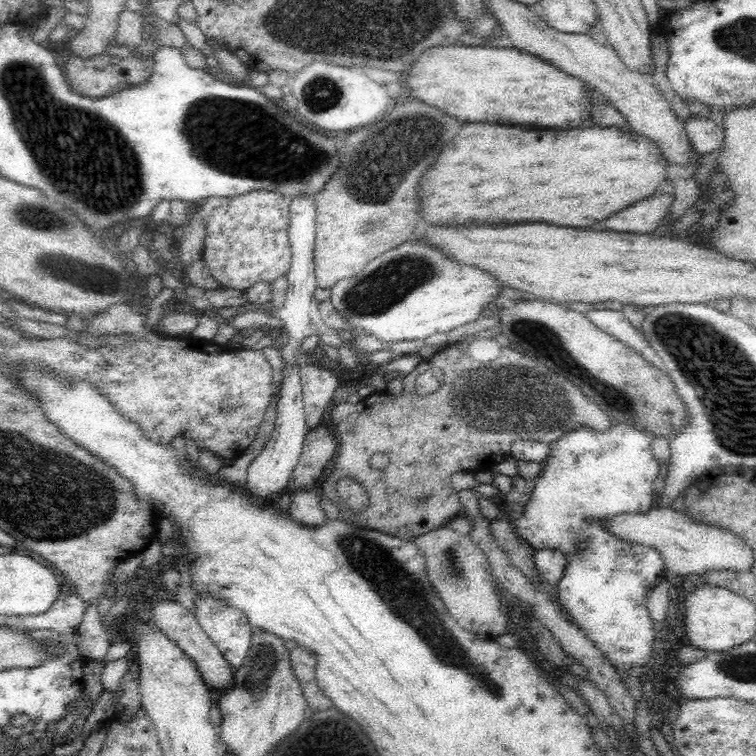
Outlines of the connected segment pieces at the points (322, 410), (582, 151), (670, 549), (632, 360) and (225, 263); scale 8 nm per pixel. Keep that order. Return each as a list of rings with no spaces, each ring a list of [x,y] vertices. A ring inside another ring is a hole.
[[[300,364],[304,414],[309,427],[314,427],[327,416],[336,388],[341,382],[332,370]]]
[[[491,122],[466,124],[458,138],[450,142],[450,148],[442,152],[438,162],[426,172],[420,184],[422,216],[430,224],[464,224],[466,220],[478,220],[478,224],[494,222],[548,222],[558,226],[590,226],[606,220],[634,202],[652,196],[654,190],[666,180],[666,162],[660,148],[654,142],[628,133],[616,127],[564,130],[564,128],[540,128],[530,130],[522,126],[500,126]]]
[[[655,507],[648,510],[648,512],[638,514],[616,514],[612,518],[604,518],[604,520],[595,520],[595,518],[586,518],[588,523],[600,523],[604,525],[610,533],[614,533],[617,538],[632,542],[640,546],[648,546],[649,548],[656,548],[662,555],[664,561],[664,572],[668,579],[676,580],[683,575],[702,574],[708,570],[733,570],[734,572],[746,572],[754,566],[754,551],[746,544],[738,535],[720,529],[716,525],[698,521],[694,517],[688,515],[686,511],[676,511],[671,507]]]
[[[530,297],[529,299],[514,302],[510,308],[498,309],[500,318],[500,332],[512,344],[522,346],[520,352],[536,358],[538,362],[546,364],[552,372],[568,378],[572,384],[580,386],[580,390],[590,396],[604,412],[611,418],[611,424],[626,423],[654,436],[676,436],[687,425],[687,412],[684,401],[680,399],[675,384],[669,375],[662,369],[650,364],[634,349],[626,346],[622,341],[609,336],[599,330],[583,312],[566,310],[560,304],[552,304],[544,299]]]
[[[252,190],[234,198],[210,197],[204,199],[197,209],[205,220],[202,260],[210,269],[214,281],[220,282],[224,289],[244,290],[246,293],[256,282],[274,283],[288,275],[293,260],[287,233],[290,205],[281,194],[269,190]]]

